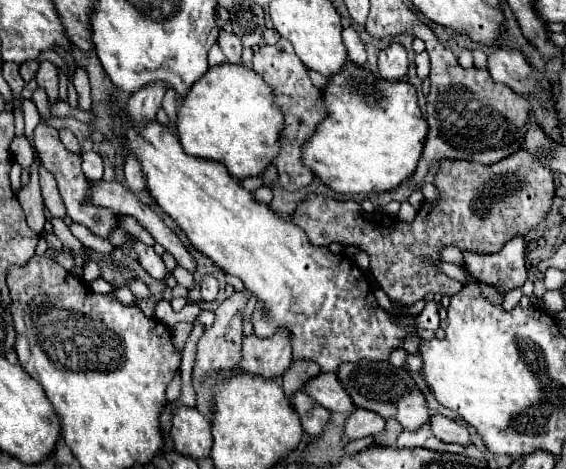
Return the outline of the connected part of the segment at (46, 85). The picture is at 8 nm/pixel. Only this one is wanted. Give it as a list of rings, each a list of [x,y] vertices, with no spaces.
[[[43,61],[43,63],[39,65],[39,71],[37,71],[37,75],[35,75],[35,81],[37,81],[39,87],[43,87],[43,89],[47,91],[47,95],[49,95],[51,101],[57,101],[57,99],[59,99],[59,97],[57,97],[59,77],[57,77],[57,67],[55,67],[53,63]]]

